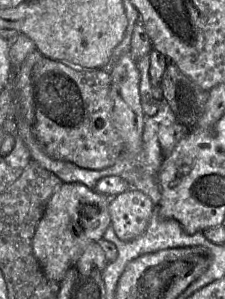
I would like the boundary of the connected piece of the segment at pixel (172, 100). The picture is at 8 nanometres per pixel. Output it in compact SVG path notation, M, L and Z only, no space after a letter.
M152 49L149 57L151 84L159 84L163 99L173 111L179 124L188 128L195 127L203 113L209 91L201 89L157 50Z

